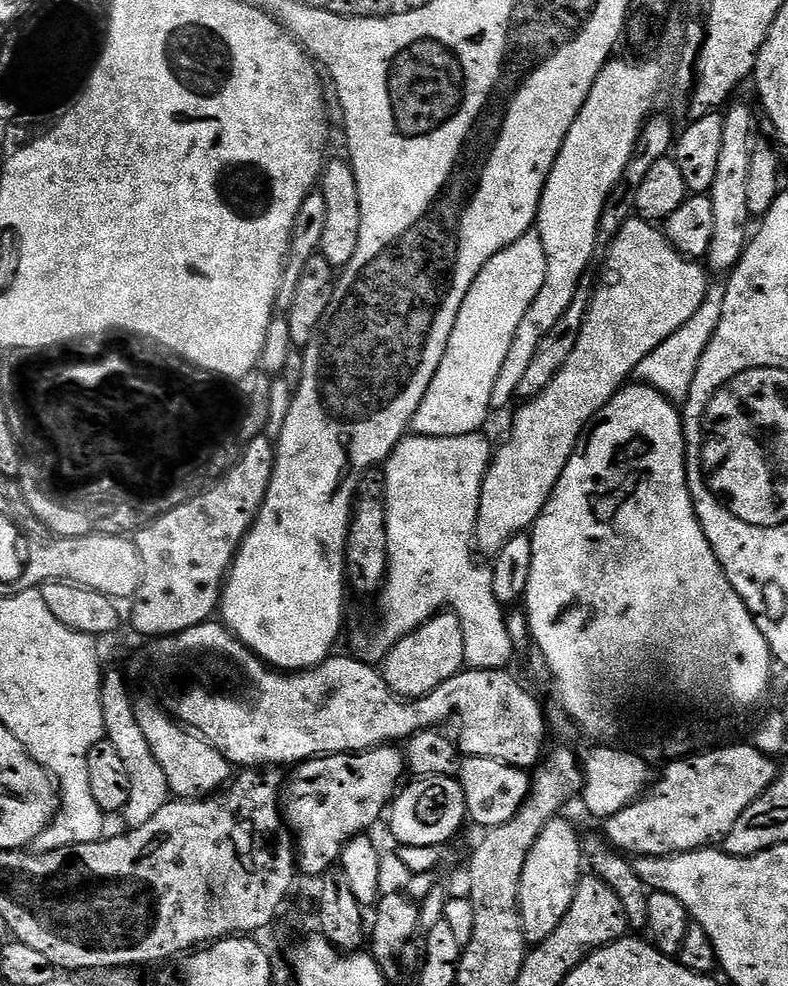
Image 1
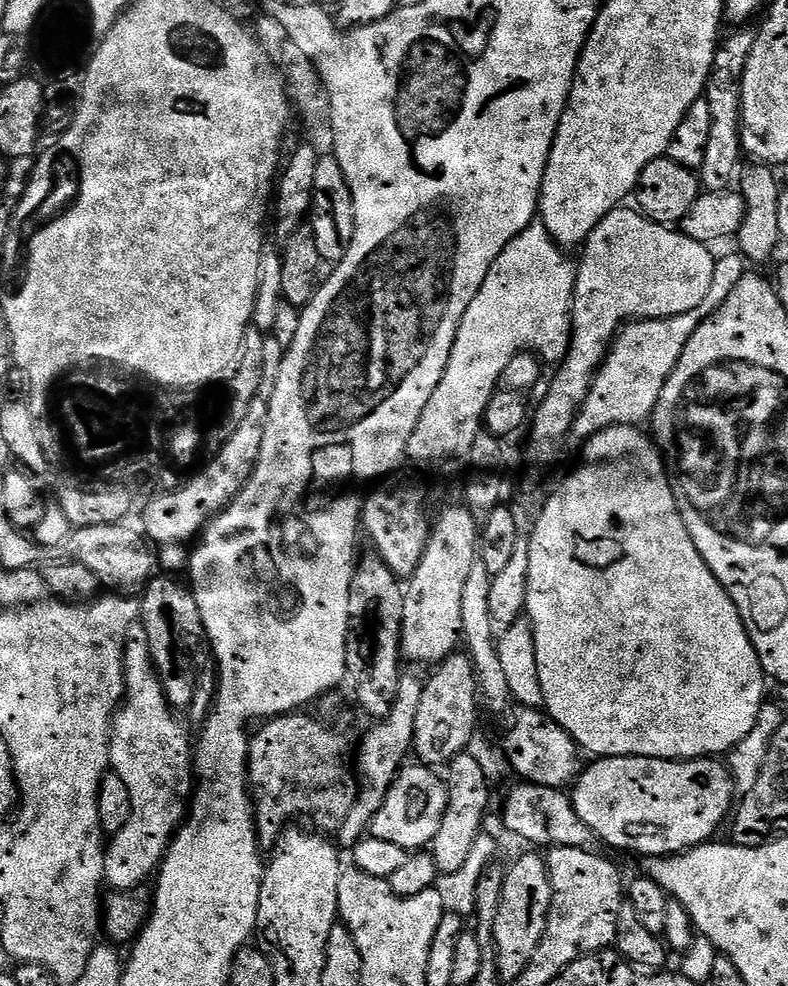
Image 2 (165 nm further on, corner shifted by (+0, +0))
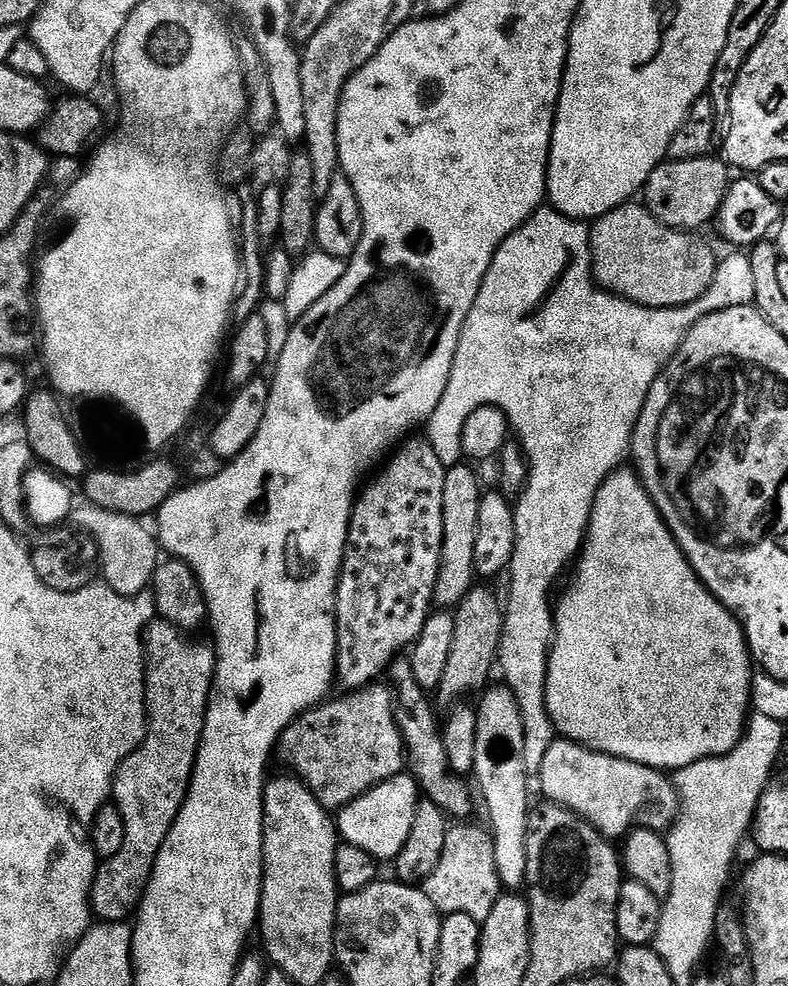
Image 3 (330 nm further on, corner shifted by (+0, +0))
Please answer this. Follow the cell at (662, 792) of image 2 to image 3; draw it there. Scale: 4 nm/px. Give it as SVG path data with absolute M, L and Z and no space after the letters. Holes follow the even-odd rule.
M557 738L552 741L550 750L542 758L542 766L538 773L540 788L545 792L547 799L571 812L577 812L584 821L609 838L627 837L633 829L648 828L667 830L672 827L677 812L680 811L680 796L676 793L675 783L668 780L663 771L651 768L638 762L624 760L620 756L607 756L604 752L596 752L593 748L585 748L574 740Z

